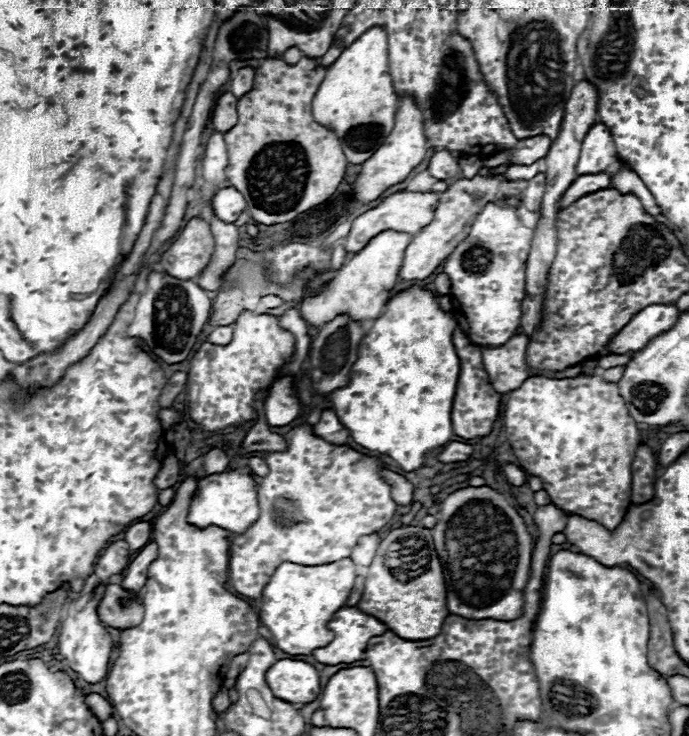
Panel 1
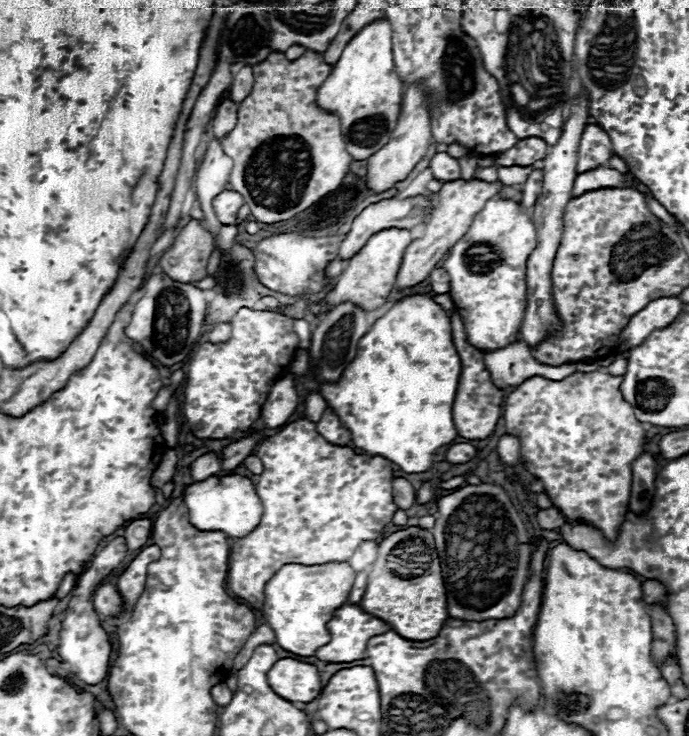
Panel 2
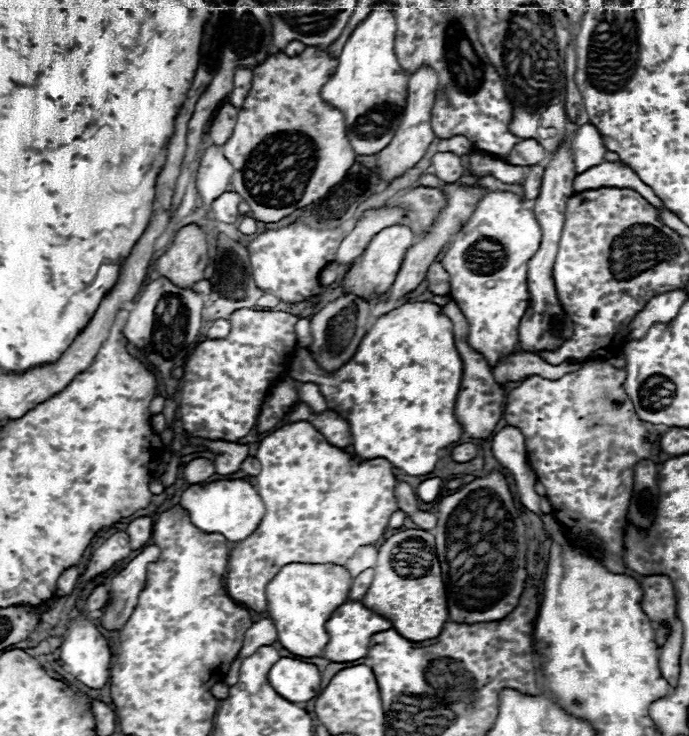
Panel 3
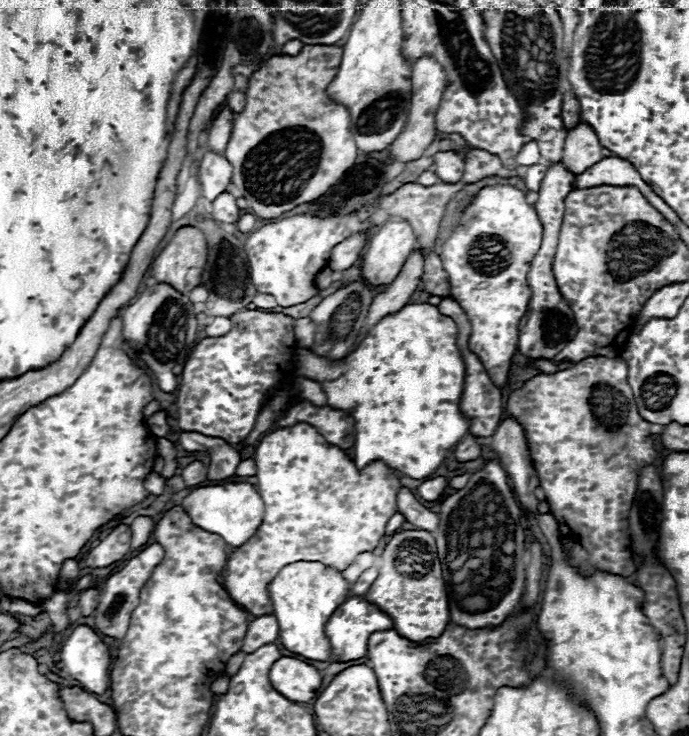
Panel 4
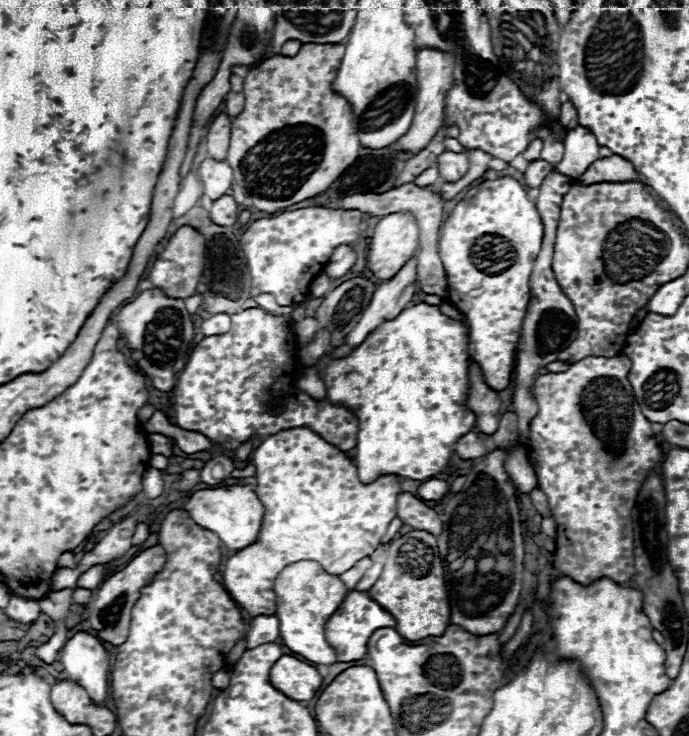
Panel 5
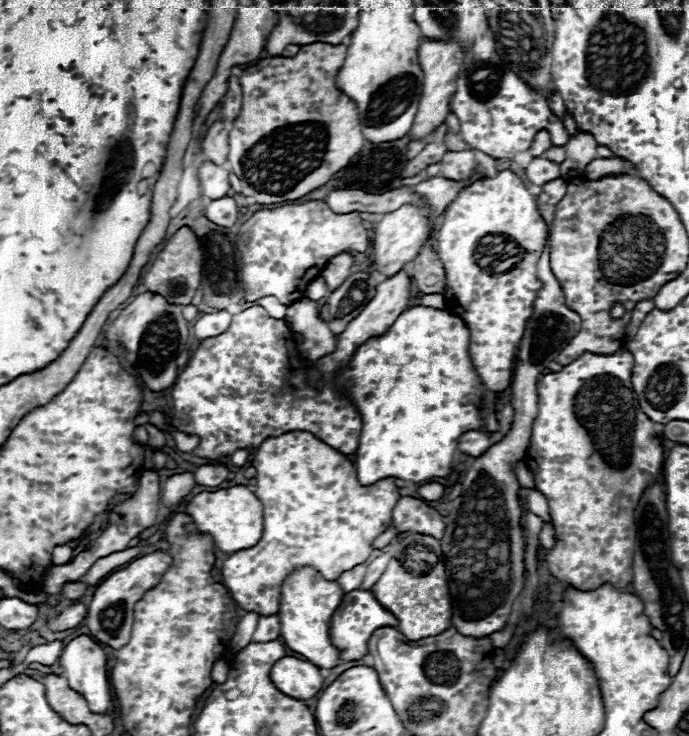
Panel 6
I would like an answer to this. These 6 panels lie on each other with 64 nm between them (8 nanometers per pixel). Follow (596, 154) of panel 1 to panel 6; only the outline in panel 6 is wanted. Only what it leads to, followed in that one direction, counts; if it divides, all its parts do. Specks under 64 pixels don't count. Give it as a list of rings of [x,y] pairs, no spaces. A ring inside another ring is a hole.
[[[578,132],[578,136],[570,138],[566,142],[568,158],[560,164],[562,176],[564,178],[574,178],[574,176],[584,174],[586,164],[596,158],[596,148],[598,148],[598,144],[596,144],[594,136],[590,136],[590,134]]]

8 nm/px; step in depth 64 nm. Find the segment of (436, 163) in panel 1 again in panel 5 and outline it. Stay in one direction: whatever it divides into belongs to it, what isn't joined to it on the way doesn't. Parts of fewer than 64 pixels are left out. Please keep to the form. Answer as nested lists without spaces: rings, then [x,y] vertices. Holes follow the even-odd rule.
[[[442,152],[438,156],[438,172],[442,180],[460,180],[470,166],[470,154],[468,152]]]

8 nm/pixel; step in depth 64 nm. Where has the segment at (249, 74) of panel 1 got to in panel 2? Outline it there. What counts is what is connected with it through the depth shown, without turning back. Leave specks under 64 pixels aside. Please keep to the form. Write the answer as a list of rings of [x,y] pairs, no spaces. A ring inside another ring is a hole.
[[[244,66],[240,68],[240,72],[234,76],[232,80],[232,88],[230,88],[230,100],[234,100],[236,104],[240,104],[252,90],[252,82],[254,82],[254,76],[252,76],[252,68],[250,66]]]

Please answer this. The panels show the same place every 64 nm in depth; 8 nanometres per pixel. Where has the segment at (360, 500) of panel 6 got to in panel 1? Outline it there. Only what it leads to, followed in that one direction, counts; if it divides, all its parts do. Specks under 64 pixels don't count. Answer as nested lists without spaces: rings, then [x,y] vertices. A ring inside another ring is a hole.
[[[310,424],[294,426],[290,432],[284,434],[284,440],[284,452],[260,454],[266,464],[272,464],[270,472],[258,484],[260,518],[242,536],[236,536],[230,546],[230,584],[238,594],[250,600],[262,598],[266,582],[282,562],[318,566],[348,558],[362,536],[378,534],[396,514],[396,502],[390,496],[390,486],[378,474],[382,468],[386,468],[386,464],[378,456],[366,456],[352,450],[350,446],[330,444],[320,436],[314,436]],[[270,520],[280,524],[282,530],[270,530]]]

